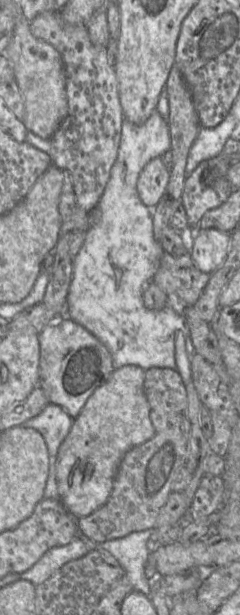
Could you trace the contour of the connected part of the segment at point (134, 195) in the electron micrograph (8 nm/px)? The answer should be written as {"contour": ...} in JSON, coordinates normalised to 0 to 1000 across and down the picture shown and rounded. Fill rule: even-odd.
{"contour":[[[654,179],[588,203],[513,193],[492,252],[454,294],[408,333],[371,345],[379,367],[354,380],[333,408],[304,421],[304,446],[271,491],[271,511],[350,530],[446,564],[475,600],[517,593],[575,593],[600,602],[633,597],[733,603],[742,600],[729,585],[729,548],[742,537],[767,538],[767,532],[779,532],[767,514],[704,496],[671,504],[625,504],[596,494],[596,475],[663,436],[683,405],[642,387],[642,337],[600,333],[571,311],[571,294],[604,268],[633,259],[671,255],[708,241],[700,200]]]}

